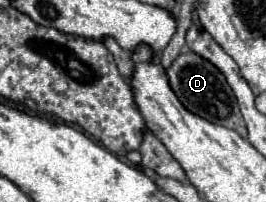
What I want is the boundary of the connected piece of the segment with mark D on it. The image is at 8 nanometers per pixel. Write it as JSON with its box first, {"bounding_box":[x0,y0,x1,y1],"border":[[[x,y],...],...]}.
{"bounding_box":[167,53,247,139],"border":[[[181,53],[173,65],[169,67],[167,71],[167,77],[169,77],[169,85],[171,89],[175,91],[175,95],[179,97],[179,101],[183,103],[183,107],[211,123],[217,123],[217,125],[223,125],[227,129],[233,129],[237,131],[243,139],[247,137],[247,127],[245,127],[245,121],[239,113],[239,105],[237,105],[237,99],[235,99],[235,93],[233,89],[227,85],[223,73],[209,61],[205,61],[203,57],[199,57],[197,53]]]}

